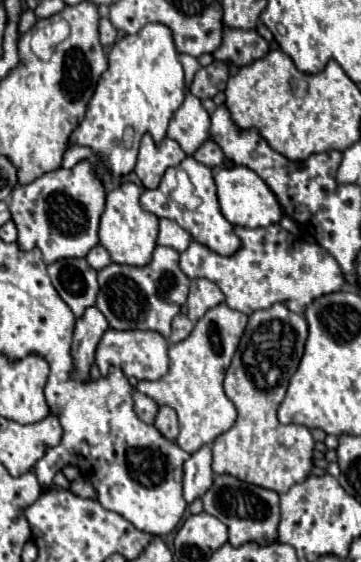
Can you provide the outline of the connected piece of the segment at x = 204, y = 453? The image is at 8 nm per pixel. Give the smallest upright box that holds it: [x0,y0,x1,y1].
[184,445,214,503]

